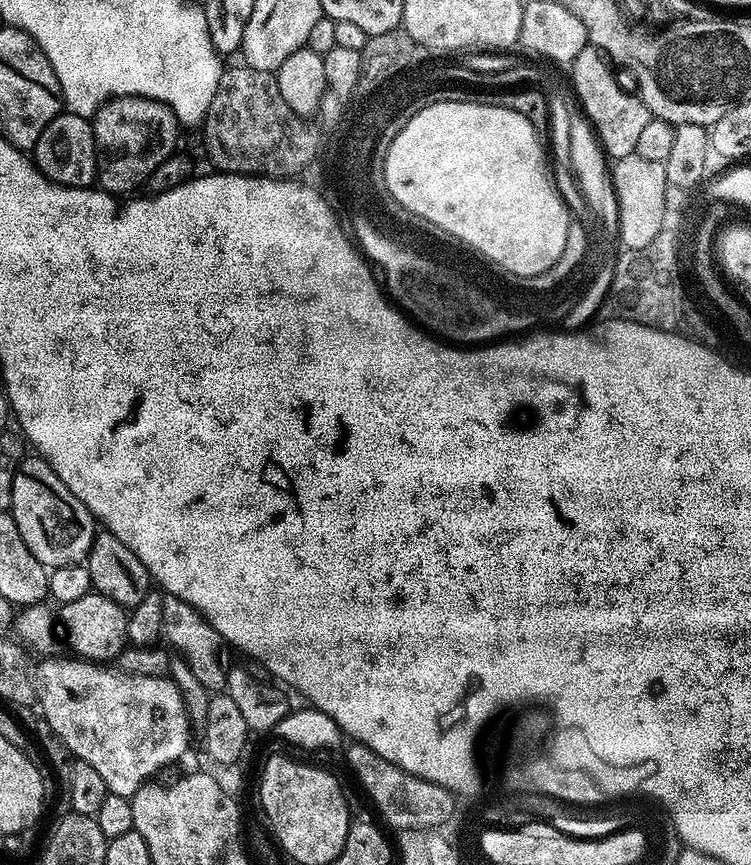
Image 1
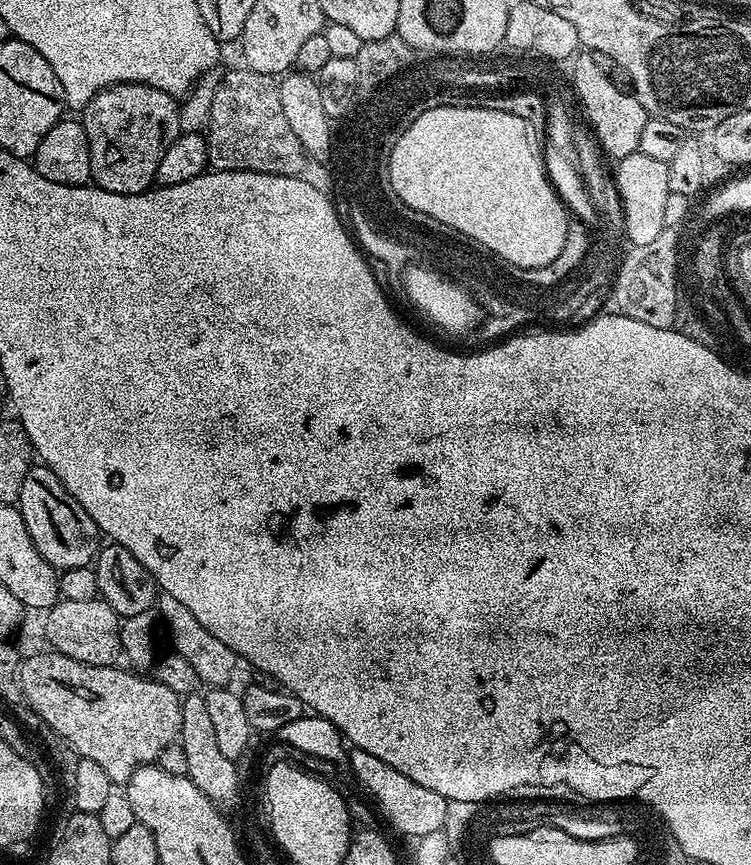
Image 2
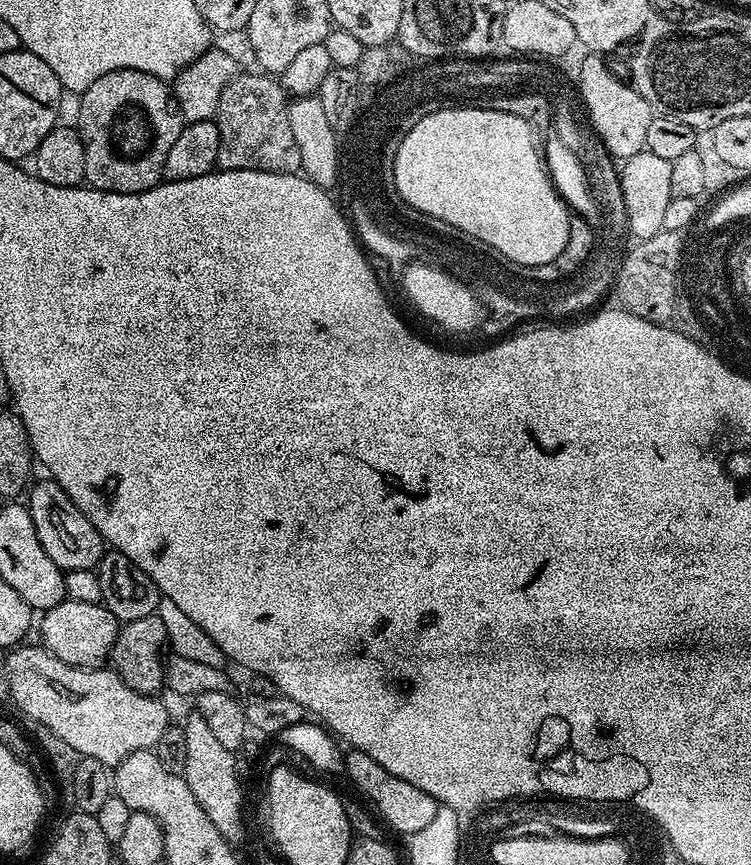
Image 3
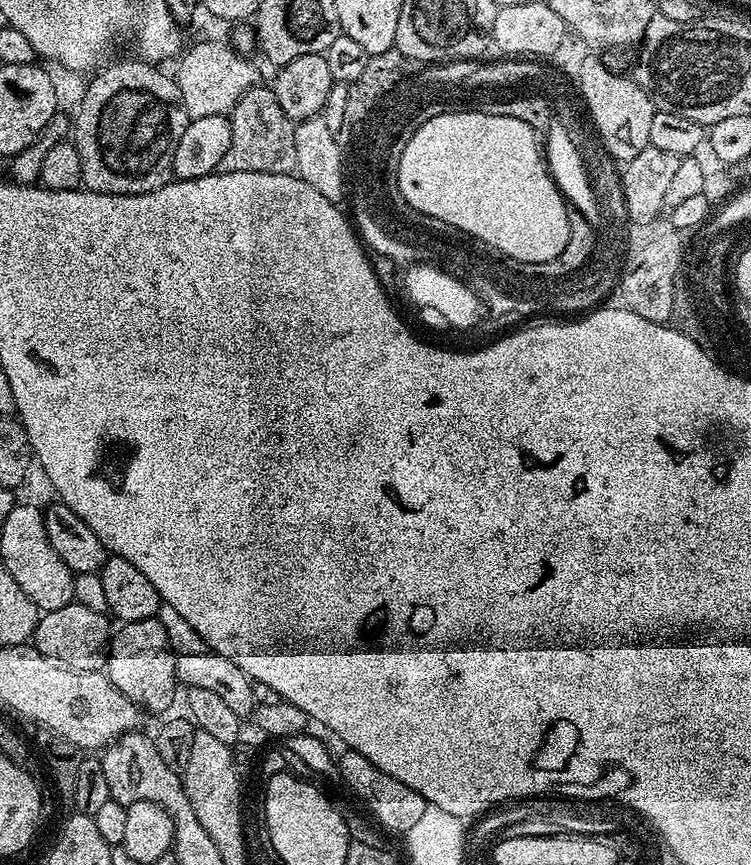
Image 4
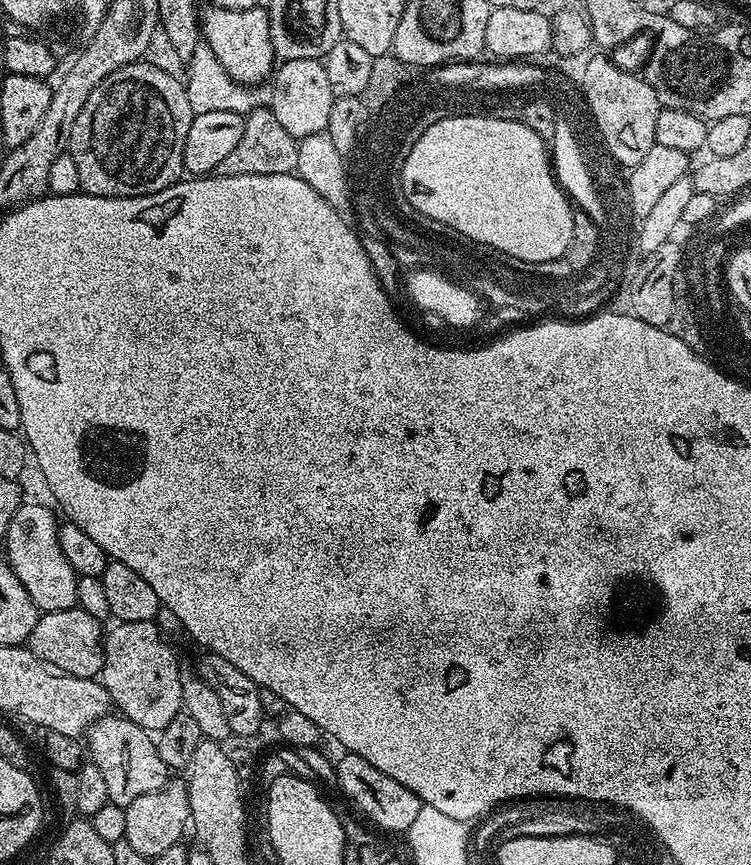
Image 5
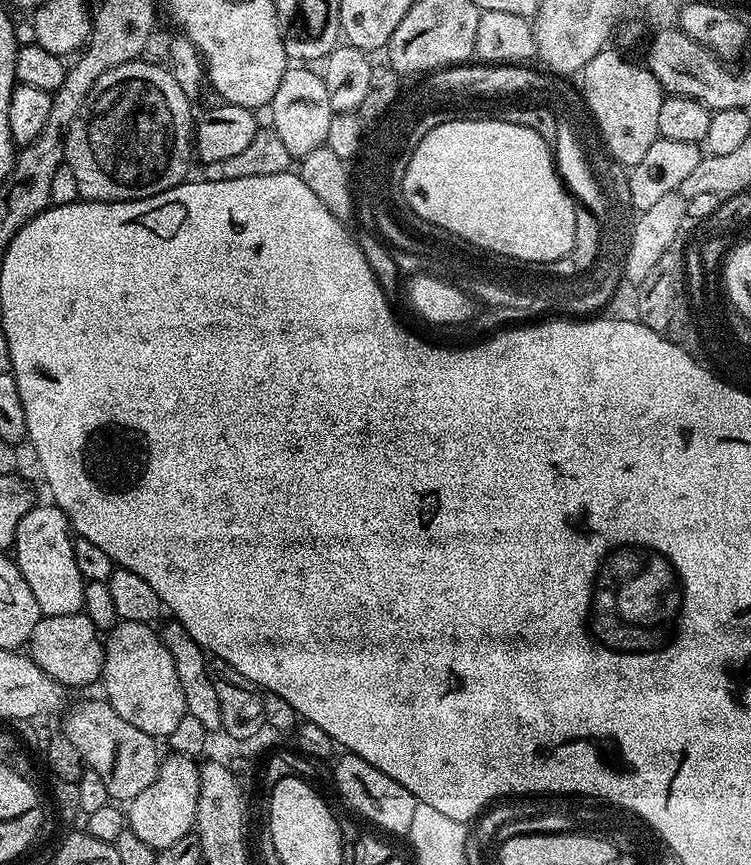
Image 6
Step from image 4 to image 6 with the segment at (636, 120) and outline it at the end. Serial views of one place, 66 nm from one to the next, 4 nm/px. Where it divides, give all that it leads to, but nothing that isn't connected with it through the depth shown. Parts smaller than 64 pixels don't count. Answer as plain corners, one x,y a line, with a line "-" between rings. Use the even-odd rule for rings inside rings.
612,51
594,54
594,58
586,62
582,73
582,97
604,140
607,154
617,163
631,166
645,156
647,148
660,136
658,114
666,93
647,66
635,64

